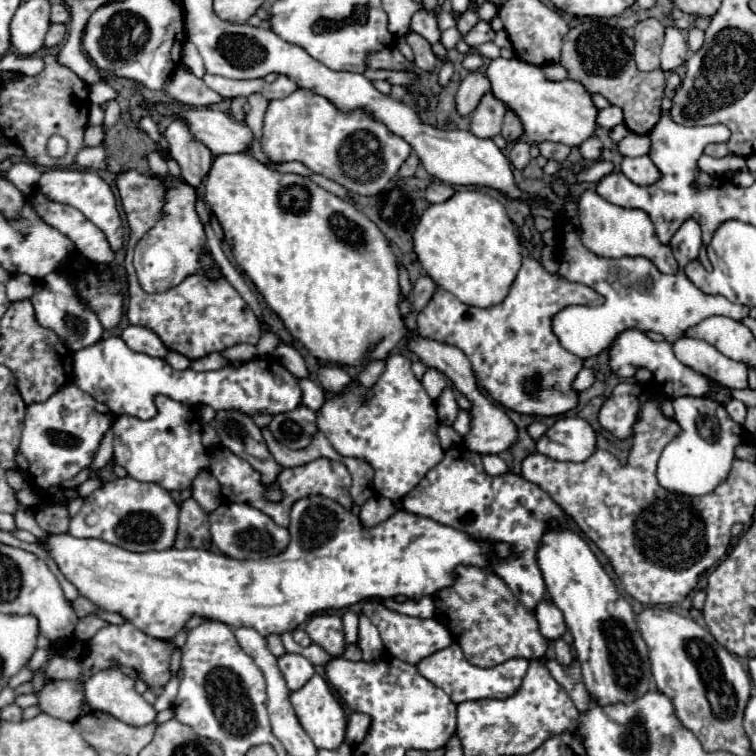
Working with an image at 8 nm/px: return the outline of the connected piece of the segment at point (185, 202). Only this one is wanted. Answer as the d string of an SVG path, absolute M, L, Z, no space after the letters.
M175 180L173 184L167 184L167 182L163 182L165 186L167 186L167 194L165 194L165 206L163 206L163 218L139 240L139 244L135 246L135 256L133 256L133 264L135 264L135 270L137 270L137 278L139 278L139 284L141 284L141 288L145 290L145 292L165 292L165 290L169 290L169 288L173 288L173 286L177 286L183 278L187 278L189 274L193 274L193 272L199 272L201 270L201 266L199 266L199 252L201 250L205 250L205 230L203 230L203 224L201 224L201 220L199 220L199 216L197 216L197 212L195 212L195 198L197 198L197 194L195 194L195 188L193 186L187 186L185 182L179 182L179 180Z

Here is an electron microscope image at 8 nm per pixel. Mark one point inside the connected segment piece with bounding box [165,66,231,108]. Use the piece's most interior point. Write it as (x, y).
(184, 87)

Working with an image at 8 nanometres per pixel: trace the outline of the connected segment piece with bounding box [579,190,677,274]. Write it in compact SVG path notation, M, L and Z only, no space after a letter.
M585 190L579 198L579 220L581 220L581 242L593 254L601 258L623 258L623 256L643 256L649 258L663 274L677 272L677 260L669 246L659 244L655 228L643 210L631 210L615 206L603 200L595 190Z

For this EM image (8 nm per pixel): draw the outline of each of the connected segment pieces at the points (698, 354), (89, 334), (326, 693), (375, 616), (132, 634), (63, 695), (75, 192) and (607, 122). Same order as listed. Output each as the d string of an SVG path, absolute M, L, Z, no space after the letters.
M683 336L673 342L675 356L691 370L727 388L747 388L747 364L723 356L715 346Z
M57 272L47 274L43 280L39 280L35 284L35 292L31 296L31 302L35 306L35 316L37 322L49 330L53 330L63 344L67 344L67 348L75 350L83 350L95 342L101 340L103 336L103 326L97 318L97 314L89 308L89 304L85 304L75 288L75 278L73 276L63 276Z
M315 674L303 688L289 694L289 702L291 702L291 706L299 718L299 724L303 726L303 730L309 734L309 738L313 740L313 744L319 750L321 748L327 748L327 750L339 748L339 744L345 740L347 720L345 720L345 714L343 714L339 700L329 690L329 684L325 682L325 678Z
M367 600L363 604L363 614L369 616L369 620L379 628L387 654L395 656L403 662L409 662L409 664L417 664L425 656L429 656L437 650L443 650L453 642L451 632L443 624L439 624L437 620L433 620L433 618L431 620L421 620L421 618L403 616L399 612L391 612L389 608L383 608L383 604L377 602L377 600Z
M131 622L119 624L119 626L105 626L101 628L91 640L89 640L89 648L91 654L87 658L83 658L83 682L105 668L111 668L111 662L117 660L119 664L137 670L139 680L143 680L149 688L163 688L169 678L169 660L173 654L173 642L171 640L155 640L151 636L147 636L145 632L139 632L139 628L135 628Z
M49 680L47 686L37 694L39 696L39 708L55 718L75 722L81 714L83 704L83 686L73 684L67 680Z
M55 168L55 170L43 172L37 186L39 186L39 192L43 192L43 196L47 196L47 200L67 204L67 206L73 206L79 212L83 212L83 216L87 220L91 220L105 234L113 252L117 252L123 246L123 226L121 226L121 218L119 218L119 212L117 212L115 196L113 196L109 184L105 184L95 172Z
M609 106L609 108L599 110L597 126L611 130L611 128L617 126L617 124L623 124L623 112L621 112L621 108L617 108L617 106Z

